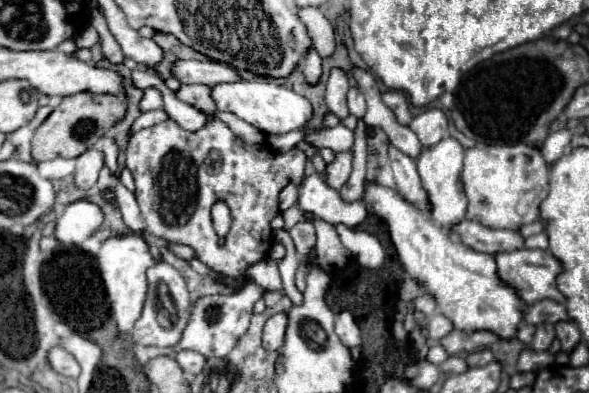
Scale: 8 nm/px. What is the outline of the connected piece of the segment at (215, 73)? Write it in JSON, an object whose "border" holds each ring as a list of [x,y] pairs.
{"border":[[[178,60],[172,68],[172,74],[182,82],[182,84],[228,84],[228,82],[238,82],[242,80],[238,72],[222,62],[216,60]]]}

